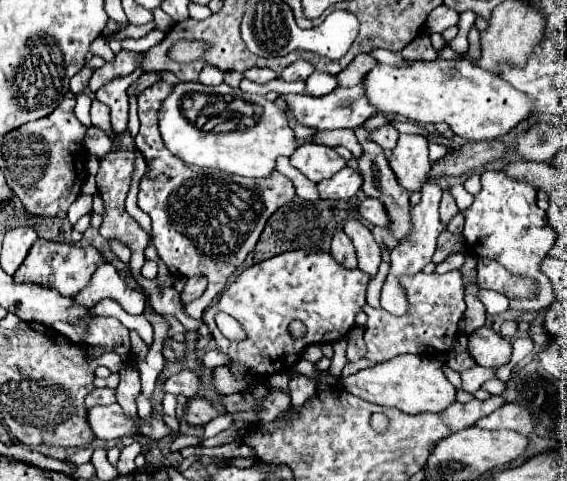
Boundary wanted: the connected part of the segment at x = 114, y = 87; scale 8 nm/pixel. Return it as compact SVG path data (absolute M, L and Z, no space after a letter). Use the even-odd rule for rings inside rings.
M138 66L136 70L125 76L125 78L113 78L109 84L105 84L101 90L95 92L95 96L111 108L111 128L119 134L127 128L127 112L129 112L129 102L127 102L127 88L137 80L143 73L143 69Z

